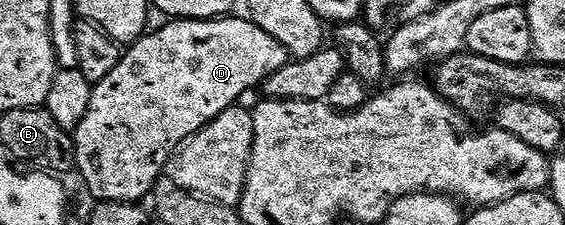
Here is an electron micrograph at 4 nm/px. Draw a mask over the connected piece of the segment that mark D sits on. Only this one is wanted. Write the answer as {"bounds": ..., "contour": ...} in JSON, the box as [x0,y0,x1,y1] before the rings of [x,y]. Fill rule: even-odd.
{"bounds":[73,17,289,203],"contour":[[[220,17],[218,19],[171,19],[164,25],[160,31],[152,30],[150,33],[144,34],[142,39],[138,39],[136,43],[130,44],[124,50],[123,60],[117,65],[117,69],[113,69],[113,73],[109,73],[109,77],[105,77],[105,81],[94,84],[91,100],[89,101],[89,113],[85,113],[85,121],[81,121],[81,125],[73,132],[75,140],[75,165],[77,175],[83,178],[83,183],[87,186],[89,194],[95,198],[95,201],[104,203],[139,203],[143,198],[150,196],[155,190],[156,181],[164,174],[167,162],[171,160],[171,156],[187,142],[192,139],[196,133],[205,125],[209,125],[220,115],[236,106],[240,102],[239,99],[246,91],[258,88],[273,73],[277,73],[277,69],[281,69],[287,62],[289,56],[286,49],[281,46],[278,41],[269,33],[265,33],[265,29],[261,29],[256,23],[251,22],[250,18],[235,19],[236,17]]]}

